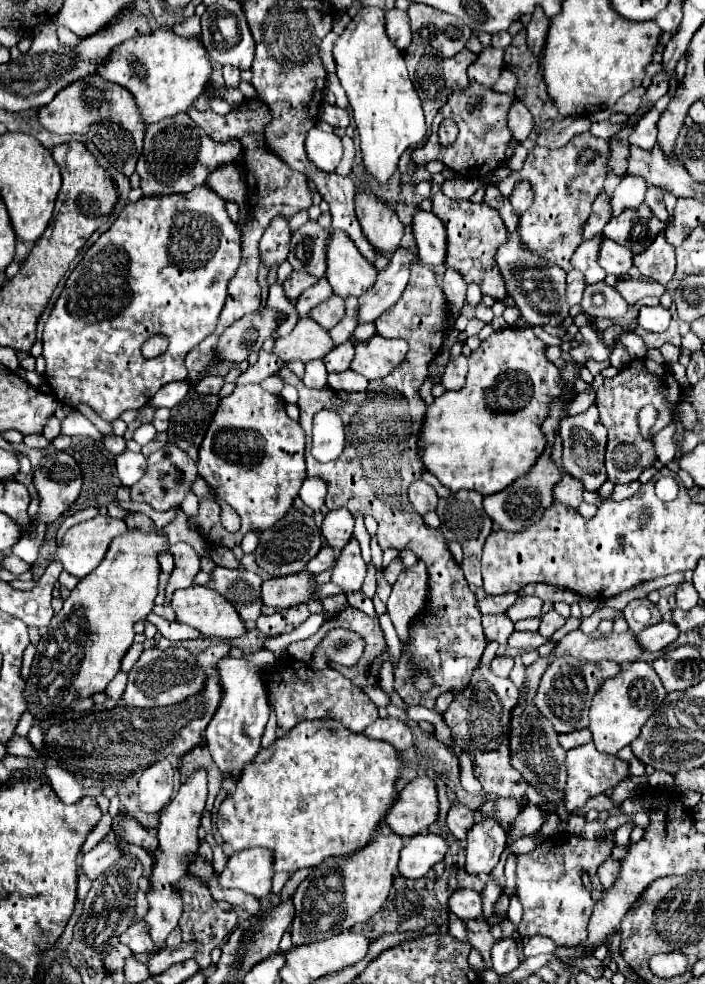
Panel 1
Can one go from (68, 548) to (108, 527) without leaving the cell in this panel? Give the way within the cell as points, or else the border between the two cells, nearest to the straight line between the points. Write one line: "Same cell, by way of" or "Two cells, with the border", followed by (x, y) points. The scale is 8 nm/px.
Same cell, by way of (89, 537)

